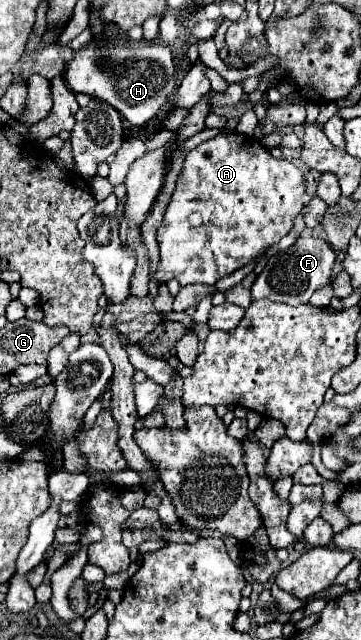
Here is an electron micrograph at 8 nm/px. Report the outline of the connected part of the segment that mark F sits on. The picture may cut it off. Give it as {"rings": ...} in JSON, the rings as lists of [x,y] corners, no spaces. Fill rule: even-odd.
{"rings":[[[299,237],[295,245],[291,245],[285,251],[277,251],[273,257],[269,257],[265,269],[259,273],[251,287],[253,299],[269,299],[273,303],[285,303],[285,305],[303,305],[309,303],[311,295],[331,283],[331,269],[337,255],[319,237]]]}

